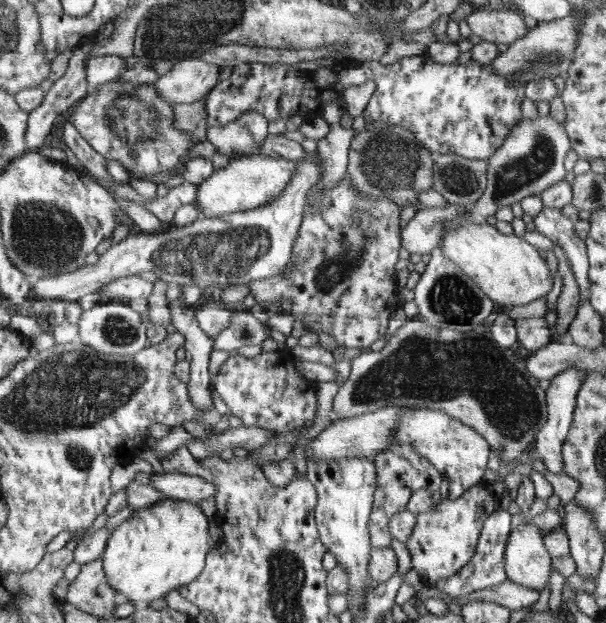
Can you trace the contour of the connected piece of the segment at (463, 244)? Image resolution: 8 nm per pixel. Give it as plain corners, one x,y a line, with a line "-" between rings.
466,222
458,230
444,231
438,247
476,280
493,303
504,308
524,306
532,300
544,298
552,288
553,276
538,250
522,237
498,232
494,225

